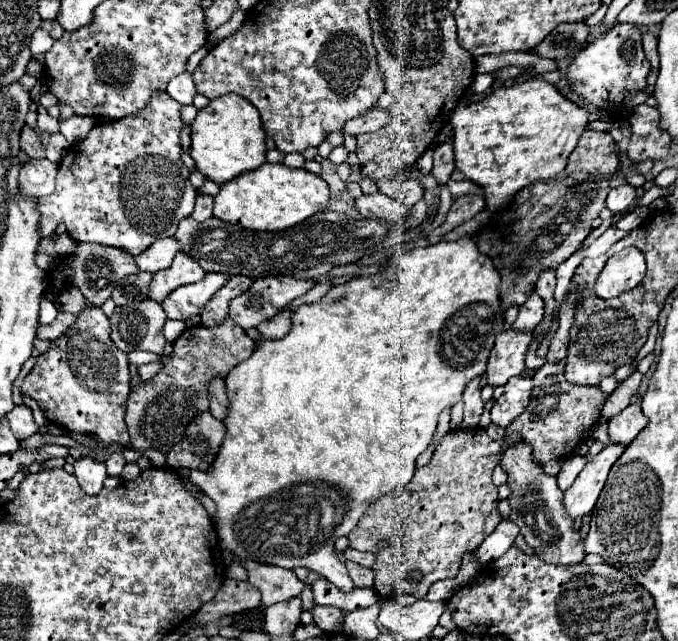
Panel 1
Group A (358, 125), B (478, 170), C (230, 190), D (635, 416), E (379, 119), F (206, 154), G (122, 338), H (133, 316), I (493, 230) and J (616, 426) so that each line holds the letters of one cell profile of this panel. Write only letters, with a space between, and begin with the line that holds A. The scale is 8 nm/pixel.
A E
B
C
D J
F
G H
I

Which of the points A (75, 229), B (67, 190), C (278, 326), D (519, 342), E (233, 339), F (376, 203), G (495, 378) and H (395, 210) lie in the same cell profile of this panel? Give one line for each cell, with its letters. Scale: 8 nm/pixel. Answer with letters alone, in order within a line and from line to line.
A B
C
D G
E
F H

